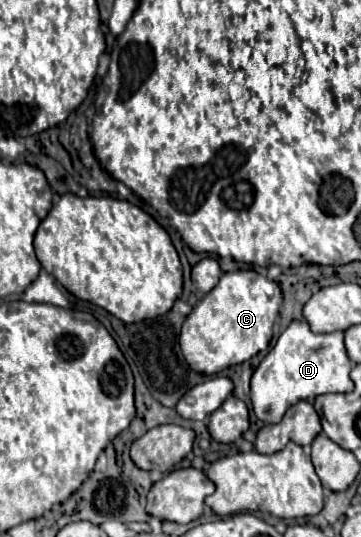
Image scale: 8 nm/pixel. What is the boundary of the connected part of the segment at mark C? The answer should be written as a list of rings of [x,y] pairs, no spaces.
[[[253,269],[223,273],[217,287],[193,307],[181,327],[179,345],[185,361],[193,371],[203,375],[215,375],[227,367],[249,361],[267,349],[281,303],[281,287],[265,275]]]

